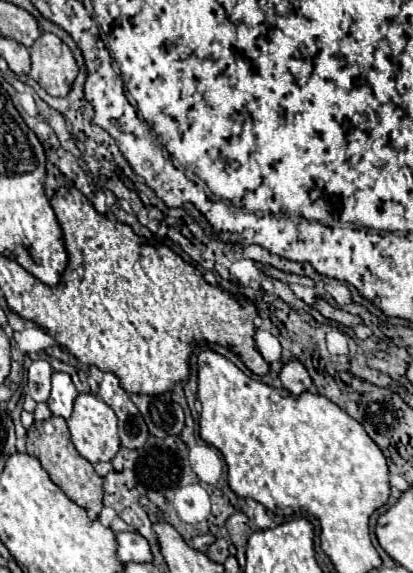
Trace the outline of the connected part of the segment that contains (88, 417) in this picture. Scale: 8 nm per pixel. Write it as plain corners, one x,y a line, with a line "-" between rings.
79,394
75,398
75,406
73,406
73,414
71,420
67,420
69,430
71,430
71,440
77,448
77,452
87,458
91,464
95,462
109,462
113,460
113,456
119,452
119,434
117,434
117,416
115,412
99,398
93,394

